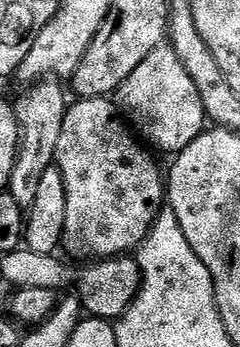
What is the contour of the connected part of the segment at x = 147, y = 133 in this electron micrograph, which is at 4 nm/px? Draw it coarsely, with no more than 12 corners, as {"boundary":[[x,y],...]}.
{"boundary":[[168,41],[117,90],[120,113],[171,156],[207,126]]}

